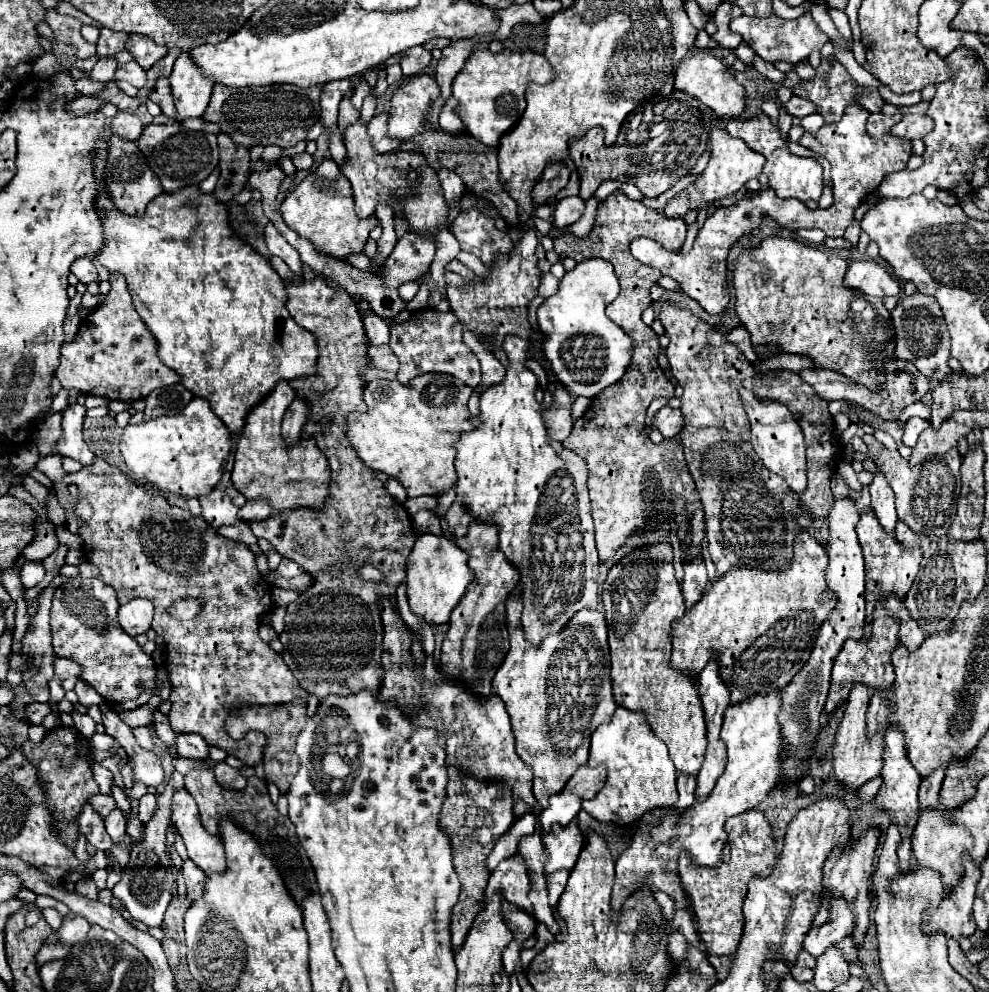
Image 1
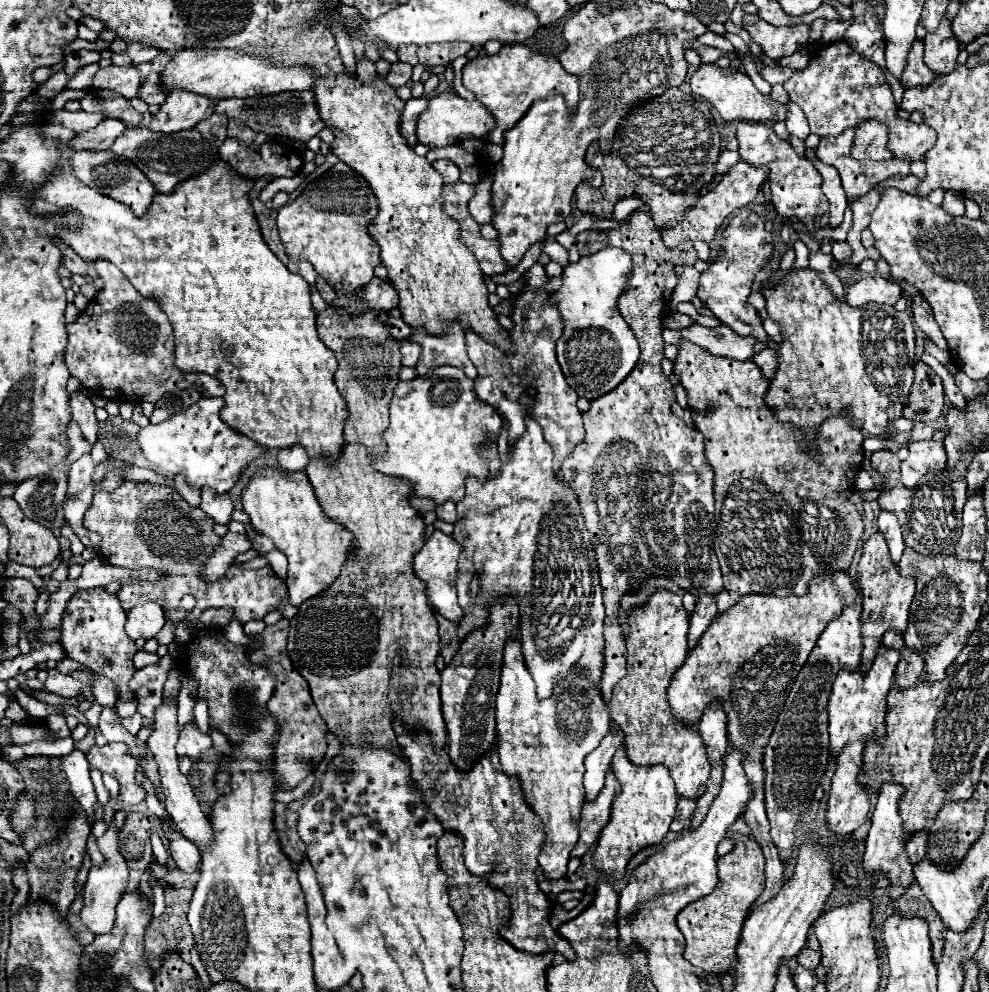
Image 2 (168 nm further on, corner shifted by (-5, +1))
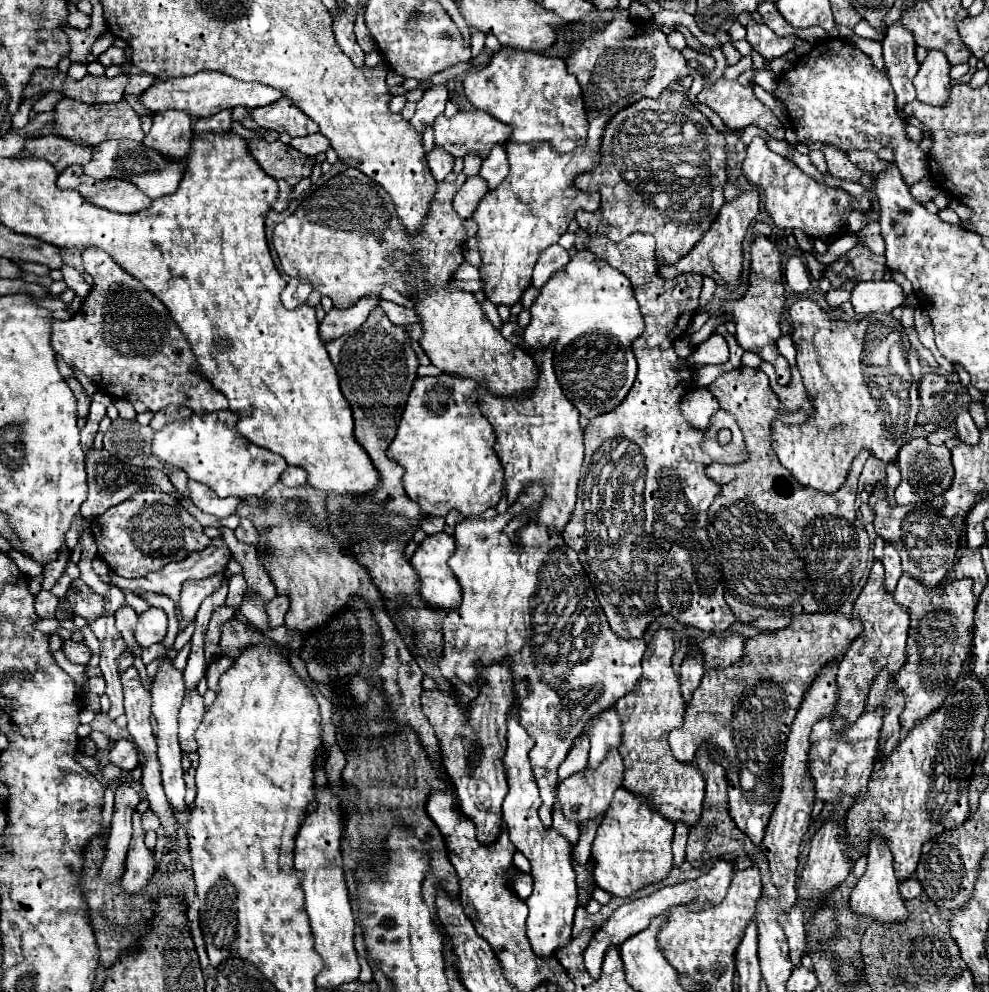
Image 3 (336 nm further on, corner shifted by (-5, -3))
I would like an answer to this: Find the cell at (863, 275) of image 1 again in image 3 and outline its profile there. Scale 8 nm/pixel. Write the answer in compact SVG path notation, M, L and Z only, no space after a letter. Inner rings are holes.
M893 280L859 282L851 292L851 304L857 314L891 312L905 302L903 288Z

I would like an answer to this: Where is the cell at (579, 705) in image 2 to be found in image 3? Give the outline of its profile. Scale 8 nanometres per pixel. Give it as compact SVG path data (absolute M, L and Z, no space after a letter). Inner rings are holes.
M515 696L515 702L507 712L507 750L503 756L503 764L507 772L509 794L503 800L503 820L511 828L511 842L515 844L515 848L521 850L525 858L531 862L531 876L533 876L535 888L533 888L533 894L525 900L529 906L527 938L535 954L551 956L557 948L561 948L563 944L571 940L573 914L577 908L577 882L575 882L575 870L571 862L569 840L563 834L559 834L553 826L545 828L537 814L541 806L541 798L539 798L539 788L537 788L533 768L529 762L531 748L533 748L533 738L519 724L519 704Z

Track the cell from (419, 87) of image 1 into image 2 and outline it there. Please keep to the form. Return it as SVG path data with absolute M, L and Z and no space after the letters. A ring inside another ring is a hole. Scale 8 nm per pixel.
M441 92L441 94L429 98L427 112L423 112L419 116L417 138L421 144L425 144L429 148L443 148L443 146L459 144L465 138L483 140L483 136L487 136L487 132L491 132L491 128L495 128L495 120L491 120L491 112L487 112L487 108L483 108L483 104L479 104L477 100L467 102L461 96L457 96L455 92Z

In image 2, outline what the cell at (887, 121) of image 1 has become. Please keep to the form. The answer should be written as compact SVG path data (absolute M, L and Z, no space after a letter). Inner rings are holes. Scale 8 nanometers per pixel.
M875 120L863 122L855 130L851 156L855 160L891 160L893 154L887 150L887 128Z

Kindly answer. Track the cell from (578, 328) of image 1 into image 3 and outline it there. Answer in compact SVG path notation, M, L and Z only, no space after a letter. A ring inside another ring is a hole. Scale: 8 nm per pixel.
M579 250L565 268L557 270L547 284L543 284L531 306L531 322L525 328L521 346L527 348L531 336L533 344L543 342L547 346L555 342L555 374L563 392L577 406L581 416L595 418L601 412L613 410L627 396L637 374L637 360L631 350L631 340L639 336L639 332L643 332L643 318L629 278L623 272L617 272L609 262L597 258L593 252Z

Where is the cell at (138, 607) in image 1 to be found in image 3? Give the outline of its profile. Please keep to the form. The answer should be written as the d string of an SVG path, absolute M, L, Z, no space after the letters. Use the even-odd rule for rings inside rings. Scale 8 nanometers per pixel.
M149 608L139 614L139 622L135 626L135 640L141 648L157 644L167 634L167 614L161 608Z

